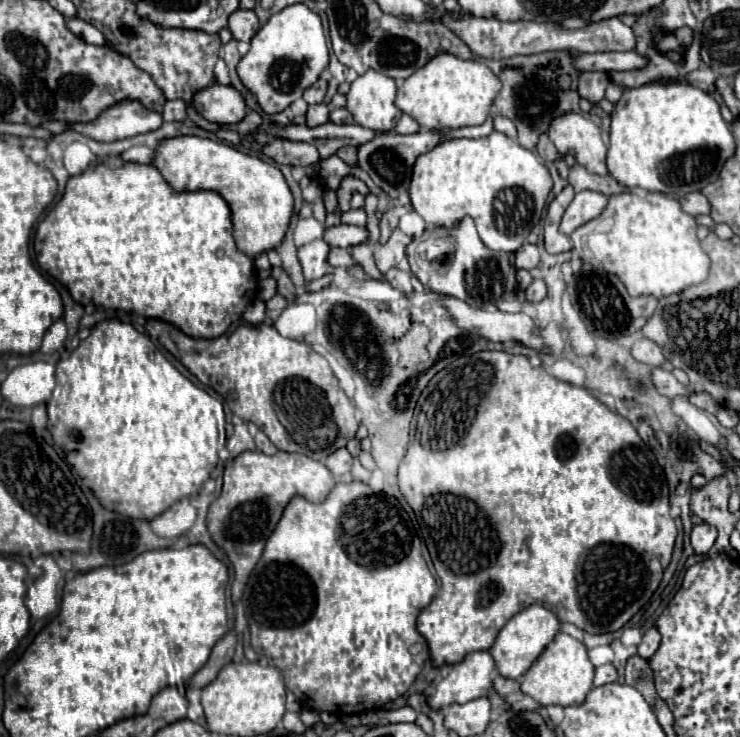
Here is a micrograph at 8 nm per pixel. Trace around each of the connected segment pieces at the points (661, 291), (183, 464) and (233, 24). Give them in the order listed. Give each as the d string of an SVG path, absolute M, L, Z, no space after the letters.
M625 192L625 194L609 196L605 210L591 222L585 222L583 226L579 226L571 234L571 240L573 240L575 252L583 262L599 266L605 272L619 276L619 280L623 280L631 296L651 294L655 298L661 298L661 296L679 294L683 292L683 288L691 284L701 284L707 278L709 256L701 250L695 230L697 230L695 218L683 212L677 200L667 198L661 192L637 192L637 194Z
M103 320L103 322L99 322L99 324L95 324L91 328L91 334L85 340L79 342L79 346L71 352L69 358L57 362L55 380L57 380L57 386L55 386L55 392L53 392L53 398L51 398L51 414L49 414L49 422L53 426L51 428L51 436L53 436L55 444L65 452L67 462L83 478L85 486L97 496L97 500L101 502L103 508L119 512L123 516L151 520L151 518L159 516L161 512L165 512L175 502L179 502L181 498L189 498L189 496L197 496L199 494L203 482L209 478L211 470L217 464L217 454L226 445L226 418L223 405L220 399L210 396L203 388L199 388L191 380L187 380L155 348L155 344L149 340L147 334L137 332L130 323L124 323L119 320Z
M235 10L229 16L229 30L233 34L233 40L237 42L247 42L255 36L259 30L259 20L253 10Z

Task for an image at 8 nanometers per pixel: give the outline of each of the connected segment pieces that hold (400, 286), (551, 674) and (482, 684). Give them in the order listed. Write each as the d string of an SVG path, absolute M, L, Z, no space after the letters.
M397 268L389 270L389 272L385 274L385 280L387 280L393 288L397 288L397 290L401 290L401 292L411 292L411 278L409 278L409 274L405 274L405 272L397 270Z
M559 632L559 636L555 636L555 640L547 646L547 652L543 652L543 656L539 656L539 660L521 678L521 692L535 698L541 706L583 704L593 686L593 672L595 668L587 656L585 644Z
M487 650L467 654L459 664L453 666L449 676L441 680L437 692L429 696L431 708L447 708L447 704L465 704L469 700L487 696L493 690L491 672L495 660Z

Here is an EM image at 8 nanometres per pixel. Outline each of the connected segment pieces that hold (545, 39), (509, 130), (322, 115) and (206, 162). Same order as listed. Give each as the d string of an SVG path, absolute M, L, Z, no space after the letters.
M443 16L441 20L451 28L469 48L475 56L481 58L511 58L517 54L535 54L535 52L547 52L547 50L575 50L575 52L629 52L635 48L635 36L629 26L625 26L619 18L603 20L599 24L589 24L579 30L563 30L557 24L537 24L537 22L501 22L495 18L475 18L467 16L467 20L447 20Z
M497 114L497 116L493 116L493 122L495 122L497 132L503 132L509 138L517 138L517 130L515 130L515 124L511 124L511 120Z
M313 104L307 110L307 126L319 126L329 122L329 106L327 104Z
M177 136L163 140L155 152L153 166L159 168L163 178L175 190L219 192L231 208L233 236L243 254L257 258L259 254L281 246L293 216L293 194L277 166L263 162L257 156L243 154L229 144L199 136Z

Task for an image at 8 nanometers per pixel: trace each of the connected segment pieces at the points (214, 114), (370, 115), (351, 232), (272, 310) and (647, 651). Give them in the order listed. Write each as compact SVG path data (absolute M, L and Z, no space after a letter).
M217 82L207 86L203 92L197 92L193 104L205 120L217 124L239 124L247 114L245 98L233 86Z
M367 70L351 84L347 92L347 110L357 124L389 132L401 118L401 110L395 106L395 94L397 84L393 78L377 70Z
M339 224L339 226L327 228L325 234L323 234L323 240L325 240L329 246L339 246L339 248L363 244L367 238L369 238L367 228L349 226L349 224Z
M275 294L269 302L267 302L267 318L271 320L277 320L279 314L283 312L283 308L287 306L287 300L281 296L281 294Z
M651 626L645 634L643 634L643 640L641 640L641 644L637 646L637 654L641 656L641 658L651 658L653 654L655 654L655 650L659 648L659 642L661 642L661 634L659 634L659 630L657 630L657 626Z

